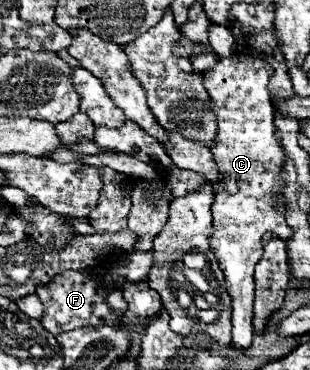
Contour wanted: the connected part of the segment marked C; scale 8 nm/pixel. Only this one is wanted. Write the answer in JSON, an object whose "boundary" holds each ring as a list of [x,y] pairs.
{"boundary":[[[241,54],[221,58],[213,70],[203,74],[203,82],[217,116],[217,136],[211,152],[217,170],[221,172],[221,184],[211,184],[215,192],[211,208],[215,232],[209,246],[213,248],[213,254],[217,256],[217,262],[225,274],[227,292],[233,302],[233,344],[239,350],[251,346],[255,290],[253,268],[263,256],[261,240],[267,232],[273,232],[283,240],[289,240],[291,236],[291,228],[285,220],[287,198],[283,194],[285,150],[277,136],[275,106],[267,90],[271,74],[273,66],[269,66],[267,60]]]}

